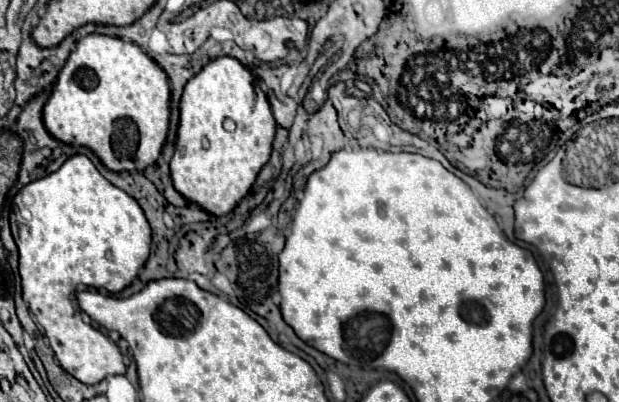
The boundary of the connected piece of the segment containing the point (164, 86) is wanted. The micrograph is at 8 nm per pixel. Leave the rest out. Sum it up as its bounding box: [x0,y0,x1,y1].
[43,34,171,172]

